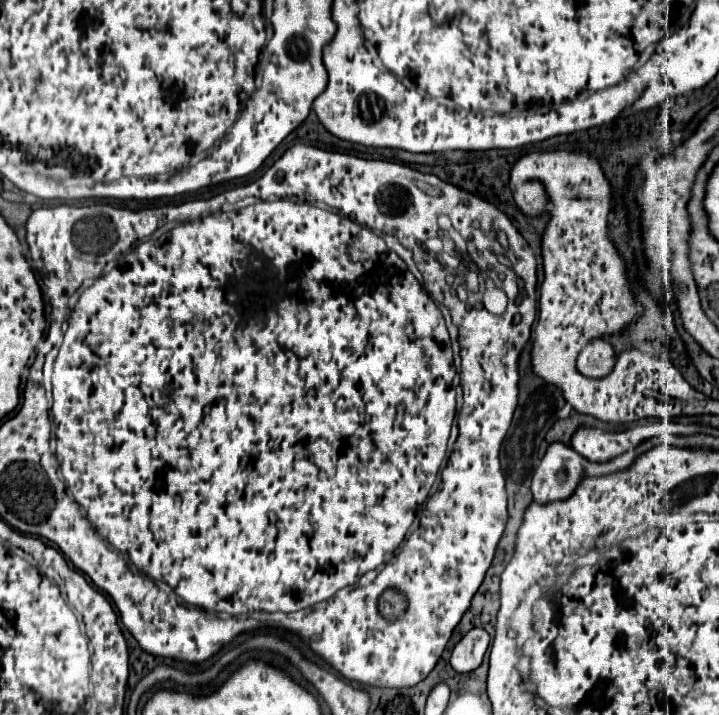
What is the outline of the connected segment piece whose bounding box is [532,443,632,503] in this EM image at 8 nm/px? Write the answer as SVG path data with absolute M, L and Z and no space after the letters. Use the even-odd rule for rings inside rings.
M564 443L550 445L548 453L544 453L540 465L536 467L536 471L532 475L532 495L536 497L538 503L550 503L550 501L566 499L574 493L574 489L576 489L576 485L580 483L582 477L586 477L586 475L604 475L604 473L614 473L618 469L626 469L632 463L630 459L632 459L632 455L630 455L630 451L626 451L626 453L618 455L610 461L592 463L586 457L580 457L580 453L576 453L570 445L564 445Z

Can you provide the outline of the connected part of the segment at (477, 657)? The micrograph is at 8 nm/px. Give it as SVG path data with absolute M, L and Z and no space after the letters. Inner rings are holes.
M474 627L470 629L454 647L452 657L450 657L450 665L454 671L458 673L468 673L474 671L482 659L484 653L488 649L490 643L490 635L482 629L482 627Z

